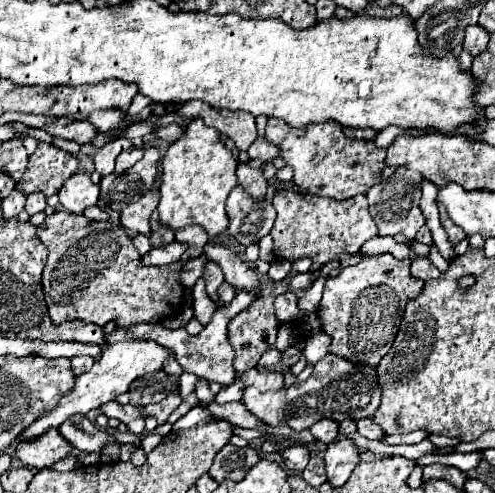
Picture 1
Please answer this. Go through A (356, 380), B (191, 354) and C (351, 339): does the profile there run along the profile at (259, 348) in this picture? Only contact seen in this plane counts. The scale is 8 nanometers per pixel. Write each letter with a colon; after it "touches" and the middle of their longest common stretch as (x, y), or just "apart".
A: touches (248, 369)
B: touches (229, 341)
C: apart

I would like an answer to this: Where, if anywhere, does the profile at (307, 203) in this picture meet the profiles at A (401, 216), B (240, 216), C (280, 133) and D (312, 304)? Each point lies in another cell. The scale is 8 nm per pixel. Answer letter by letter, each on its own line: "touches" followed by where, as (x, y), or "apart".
A: touches (371, 215)
B: touches (275, 217)
C: touches (334, 198)
D: touches (330, 261)

